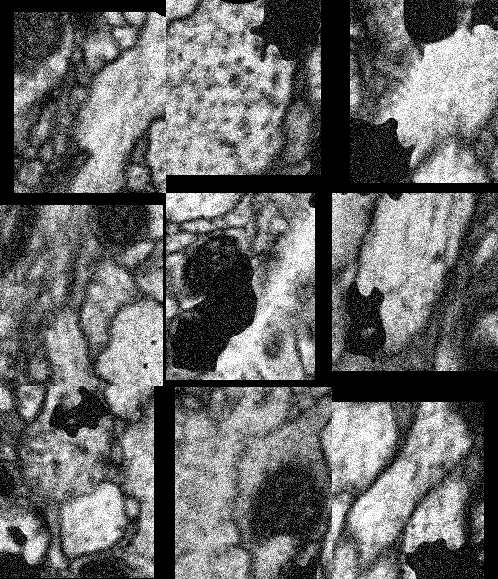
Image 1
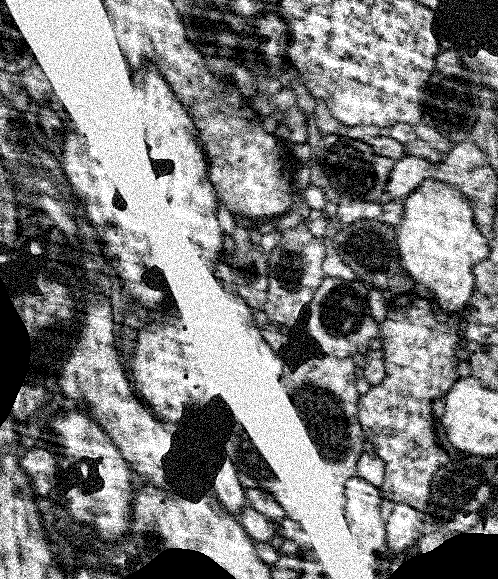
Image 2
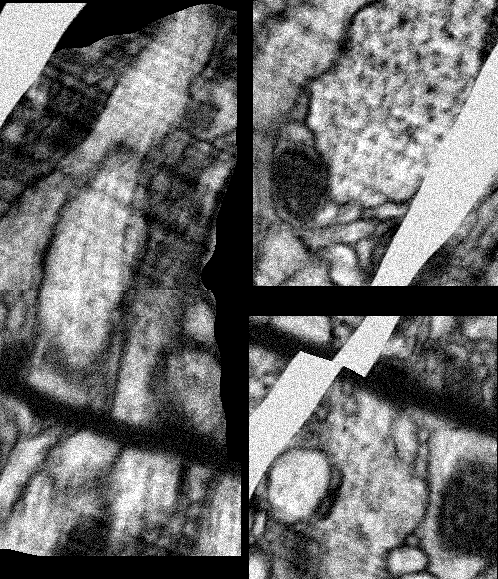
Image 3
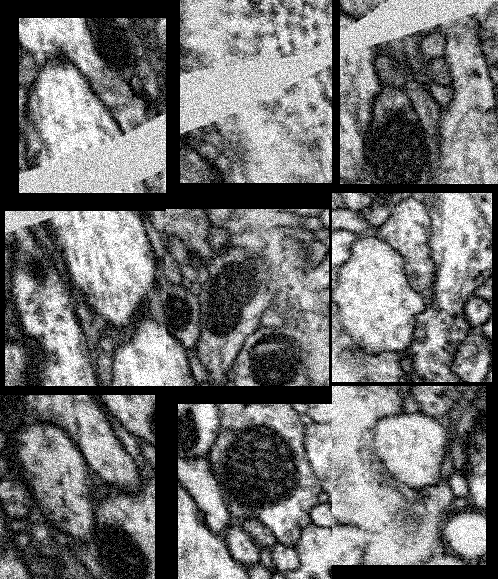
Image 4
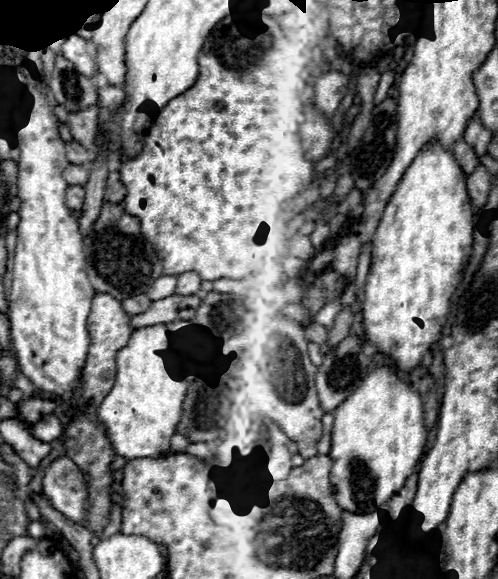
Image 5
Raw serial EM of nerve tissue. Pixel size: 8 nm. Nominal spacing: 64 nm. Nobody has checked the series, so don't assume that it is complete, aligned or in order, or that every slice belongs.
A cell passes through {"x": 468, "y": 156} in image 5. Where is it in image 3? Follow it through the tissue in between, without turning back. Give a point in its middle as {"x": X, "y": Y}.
{"x": 152, "y": 163}

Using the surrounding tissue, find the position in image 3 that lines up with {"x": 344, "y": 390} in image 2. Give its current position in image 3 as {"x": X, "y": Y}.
{"x": 442, "y": 477}

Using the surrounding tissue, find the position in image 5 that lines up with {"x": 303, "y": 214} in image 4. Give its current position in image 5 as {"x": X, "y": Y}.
{"x": 210, "y": 281}

